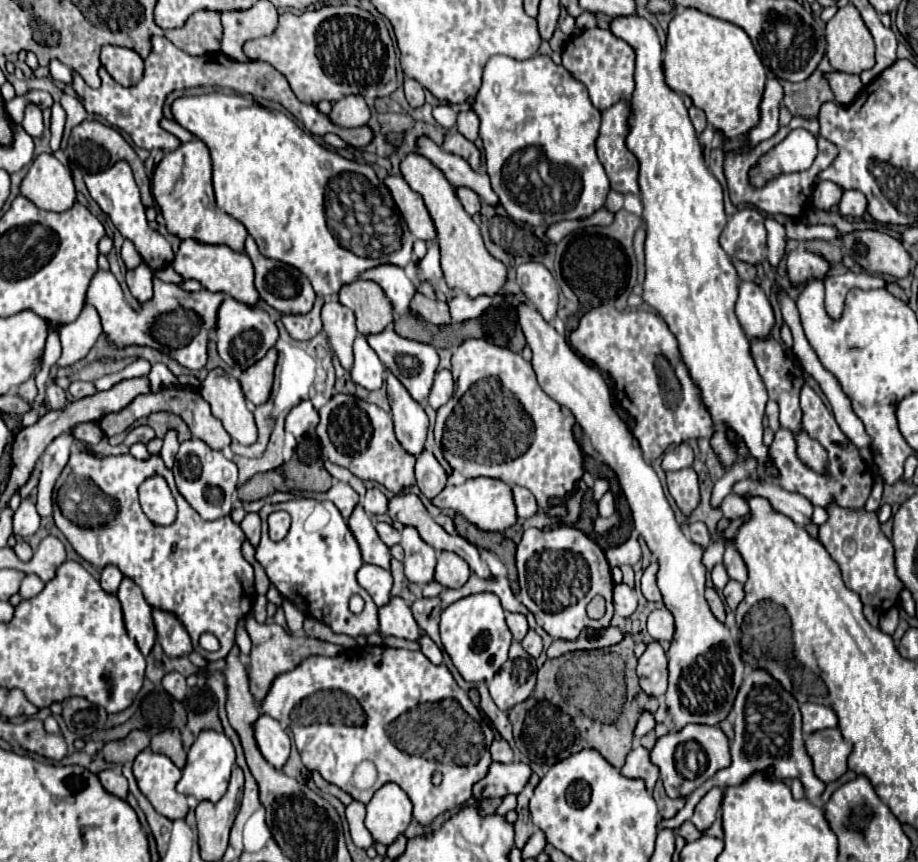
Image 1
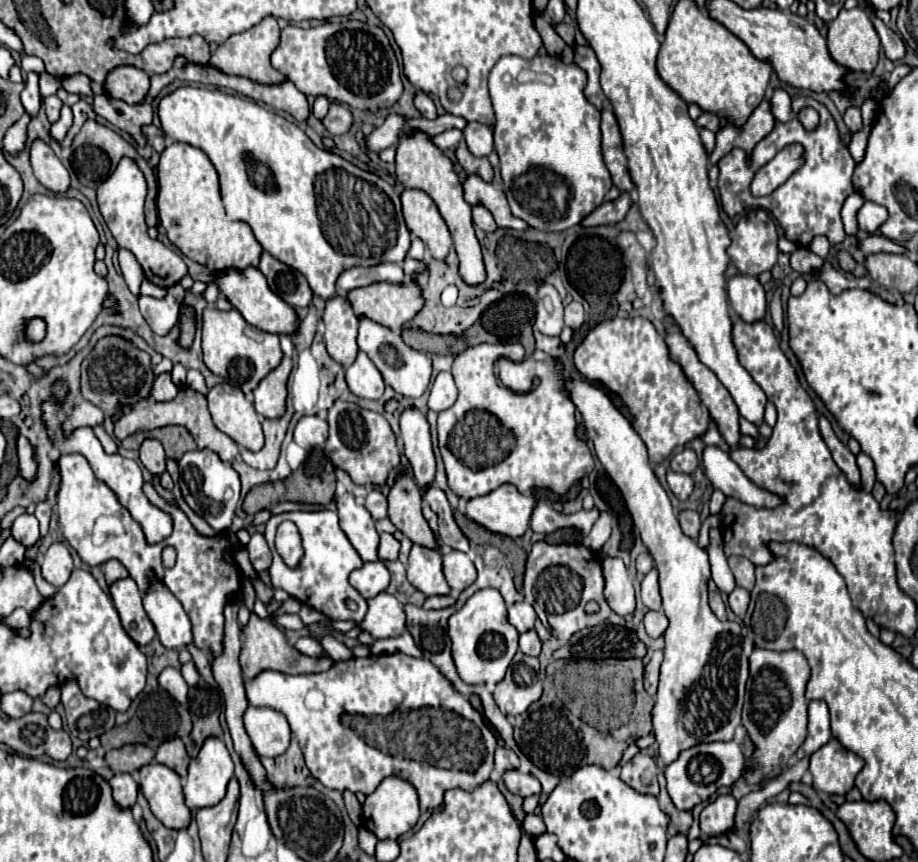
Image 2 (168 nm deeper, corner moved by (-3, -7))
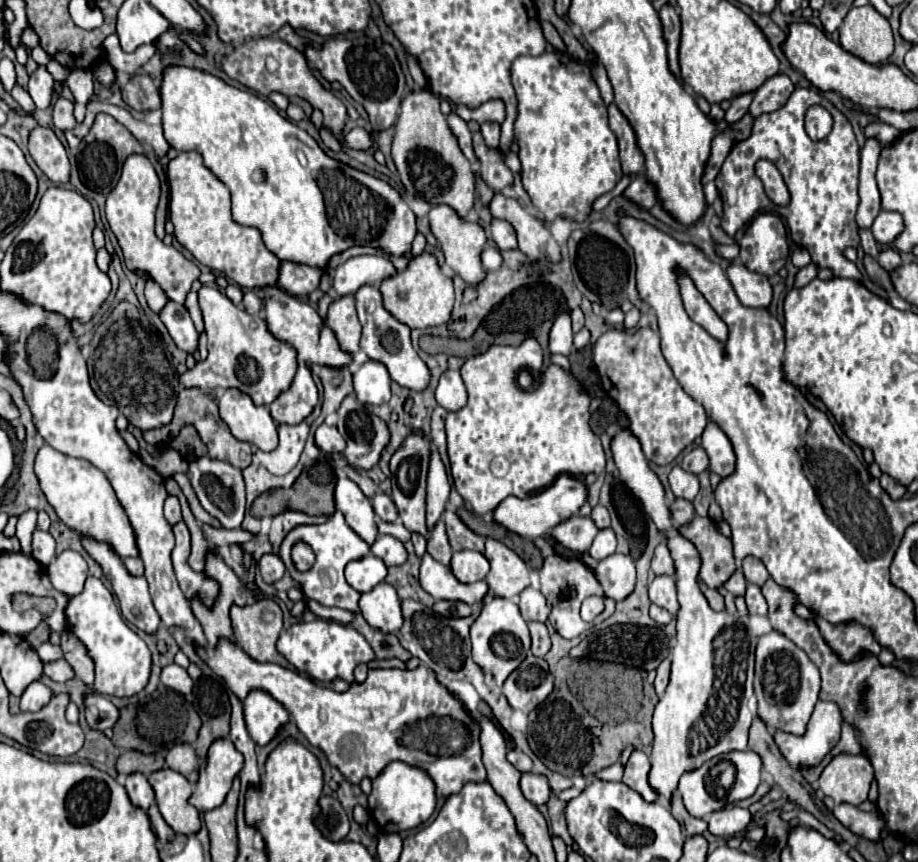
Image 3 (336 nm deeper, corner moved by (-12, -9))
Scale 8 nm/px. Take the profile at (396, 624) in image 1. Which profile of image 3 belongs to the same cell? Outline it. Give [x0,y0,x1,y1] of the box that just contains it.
[360,583,404,635]

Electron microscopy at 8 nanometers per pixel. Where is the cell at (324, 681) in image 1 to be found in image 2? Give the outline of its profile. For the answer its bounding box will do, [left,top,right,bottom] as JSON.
[243,653,497,809]

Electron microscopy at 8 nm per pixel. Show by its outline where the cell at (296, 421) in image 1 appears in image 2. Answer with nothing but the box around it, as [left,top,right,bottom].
[295,417,327,447]

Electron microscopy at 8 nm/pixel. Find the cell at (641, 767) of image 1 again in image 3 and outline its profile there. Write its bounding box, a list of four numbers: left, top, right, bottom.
[622,749,660,801]

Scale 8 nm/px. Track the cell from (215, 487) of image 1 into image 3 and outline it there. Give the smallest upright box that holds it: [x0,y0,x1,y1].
[188,457,246,529]

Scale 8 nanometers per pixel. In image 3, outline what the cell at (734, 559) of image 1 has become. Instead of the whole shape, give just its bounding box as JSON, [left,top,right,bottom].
[742,557,770,587]

